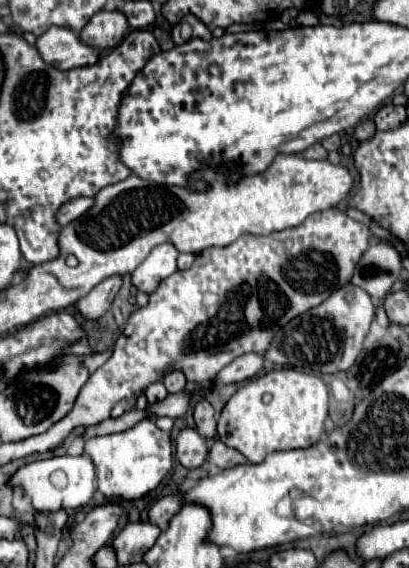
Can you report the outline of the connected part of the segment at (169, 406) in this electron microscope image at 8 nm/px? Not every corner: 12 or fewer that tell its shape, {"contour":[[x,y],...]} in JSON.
{"contour":[[190,391],[168,395],[148,405],[154,417],[182,417],[192,401]]}

